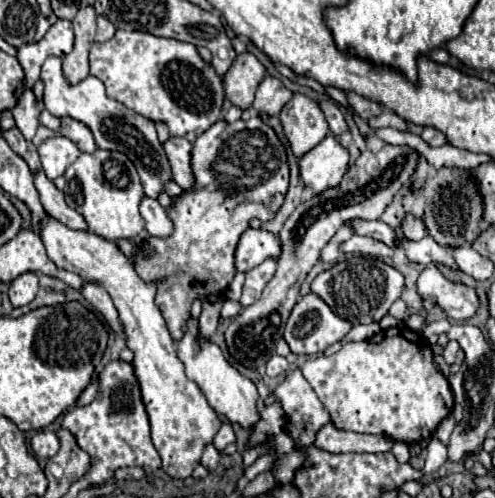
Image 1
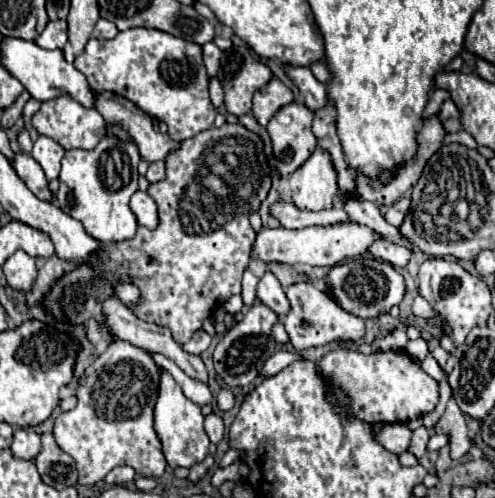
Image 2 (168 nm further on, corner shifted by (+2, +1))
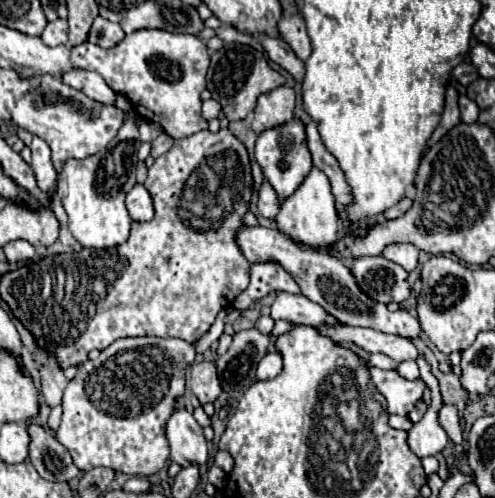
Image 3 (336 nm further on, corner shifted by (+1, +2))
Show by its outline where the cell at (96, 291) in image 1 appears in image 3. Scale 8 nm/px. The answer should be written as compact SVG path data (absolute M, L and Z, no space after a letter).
M202 361L202 363L194 363L192 371L190 371L190 379L192 379L192 393L198 397L200 403L206 401L216 401L218 395L222 393L218 375L216 375L216 365Z

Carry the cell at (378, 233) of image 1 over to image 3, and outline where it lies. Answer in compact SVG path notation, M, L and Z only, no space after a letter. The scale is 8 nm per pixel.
M264 183L260 189L258 209L260 209L260 215L266 219L274 219L280 211L280 199L278 199L278 195L270 183Z

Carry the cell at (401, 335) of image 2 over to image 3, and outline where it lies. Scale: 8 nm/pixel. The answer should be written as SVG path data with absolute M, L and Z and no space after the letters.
M270 351L264 355L256 369L258 379L274 379L282 371L282 355L278 351Z

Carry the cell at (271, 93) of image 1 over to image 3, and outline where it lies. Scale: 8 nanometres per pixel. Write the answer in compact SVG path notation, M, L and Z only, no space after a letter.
M288 85L276 87L264 95L258 97L252 129L256 133L262 133L264 129L270 129L274 125L282 125L294 117L294 89Z

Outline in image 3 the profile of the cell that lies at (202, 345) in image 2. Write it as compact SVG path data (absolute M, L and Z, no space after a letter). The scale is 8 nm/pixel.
M126 337L114 341L100 353L98 359L78 371L68 383L62 399L62 423L56 431L56 439L70 451L80 471L94 467L110 467L128 475L150 477L158 473L168 461L168 441L164 435L166 419L174 411L176 399L184 393L184 375L196 357L192 343L182 339L160 339L160 337Z

